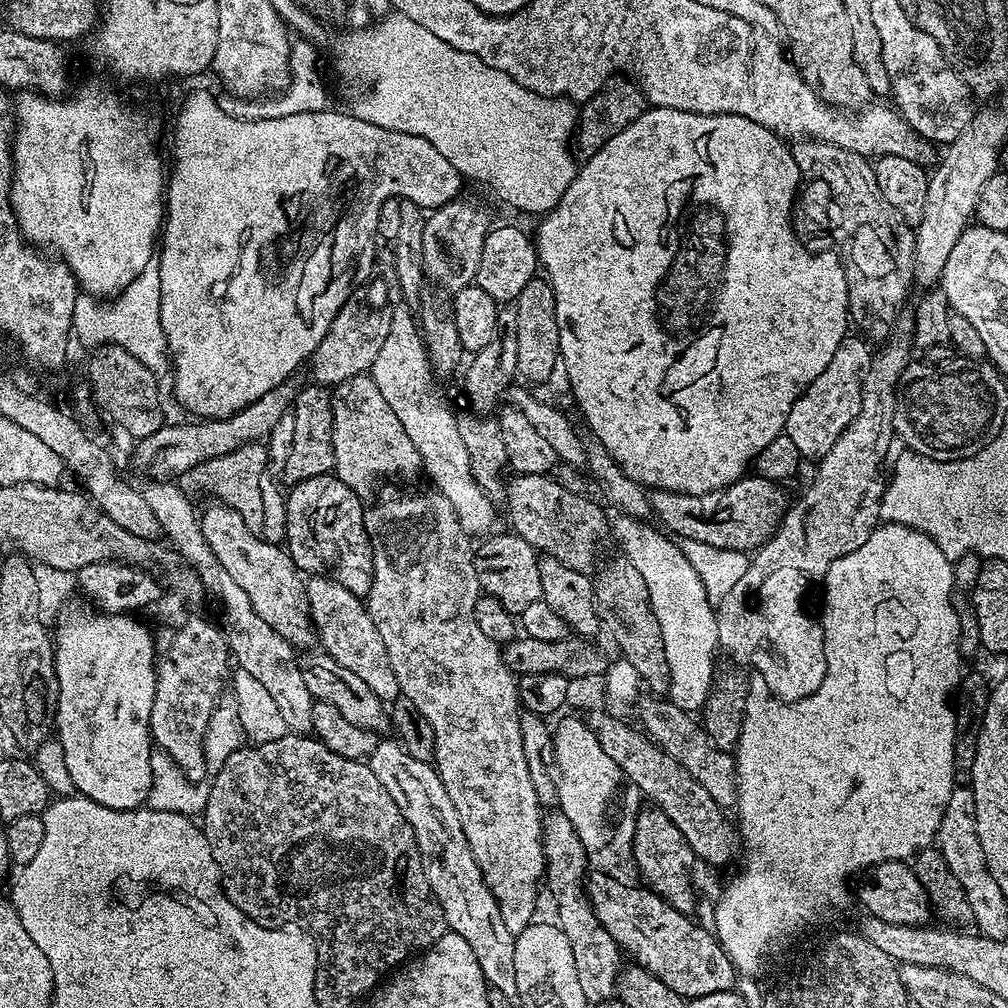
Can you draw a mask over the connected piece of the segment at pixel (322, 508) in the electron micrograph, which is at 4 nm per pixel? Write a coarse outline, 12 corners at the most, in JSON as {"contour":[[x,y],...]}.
{"contour":[[336,474],[291,485],[286,551],[355,596],[372,588],[365,505]]}

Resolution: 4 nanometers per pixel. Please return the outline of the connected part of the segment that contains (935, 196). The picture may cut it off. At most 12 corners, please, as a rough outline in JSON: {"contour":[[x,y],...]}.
{"contour":[[975,117],[928,177],[915,225],[917,285],[946,258],[998,172],[1004,120]]}

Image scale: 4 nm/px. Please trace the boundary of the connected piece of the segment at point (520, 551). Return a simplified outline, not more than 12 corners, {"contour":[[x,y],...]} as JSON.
{"contour":[[518,534],[475,549],[481,589],[518,614],[544,599],[540,556]]}

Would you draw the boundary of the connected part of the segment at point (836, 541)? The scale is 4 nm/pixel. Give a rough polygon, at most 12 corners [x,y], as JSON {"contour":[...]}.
{"contour":[[908,344],[873,355],[856,420],[716,608],[762,602],[781,700],[824,684],[818,593],[881,523]]}

